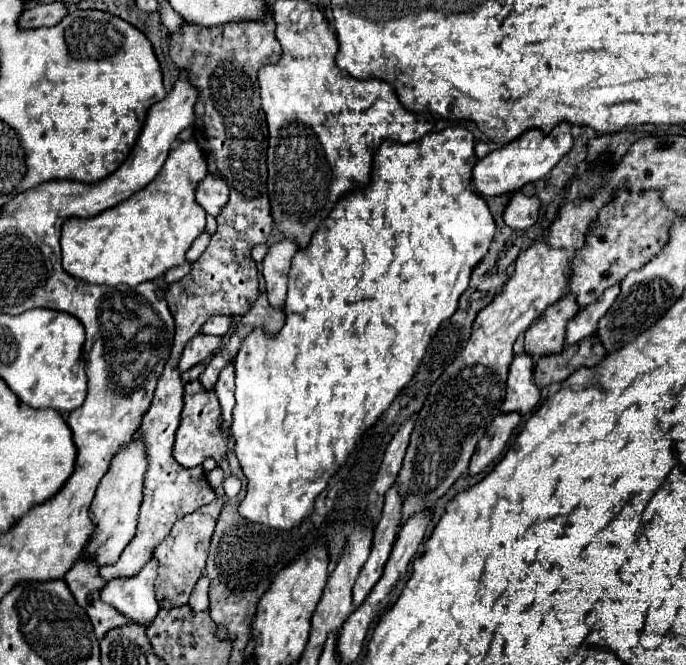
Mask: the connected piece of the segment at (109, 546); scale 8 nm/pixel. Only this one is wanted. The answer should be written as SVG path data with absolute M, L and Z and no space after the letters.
M132 440L124 450L120 450L110 464L110 470L102 478L96 496L90 506L90 518L94 524L94 532L86 542L82 556L96 562L98 566L116 564L124 546L134 538L136 522L138 522L138 506L142 502L142 476L146 472L146 450L144 442Z

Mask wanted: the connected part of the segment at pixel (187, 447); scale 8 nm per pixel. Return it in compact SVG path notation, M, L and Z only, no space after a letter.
M196 364L190 370L182 374L184 382L184 410L182 410L182 420L180 428L176 432L176 444L174 444L174 458L178 464L184 468L194 468L200 466L206 458L214 458L216 462L222 462L228 452L230 436L222 434L222 410L218 404L218 398L214 390L204 390L200 384L198 376L204 370L204 364Z

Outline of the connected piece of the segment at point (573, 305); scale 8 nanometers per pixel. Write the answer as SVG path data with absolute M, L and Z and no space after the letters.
M572 292L562 296L550 306L550 310L544 310L544 314L526 330L524 350L532 356L558 354L558 350L562 350L564 346L566 324L576 316L578 310L580 306Z

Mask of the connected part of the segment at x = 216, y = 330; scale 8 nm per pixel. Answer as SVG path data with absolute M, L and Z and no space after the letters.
M212 316L204 322L202 326L202 334L214 334L214 336L224 336L228 334L228 330L232 328L232 320L230 316Z

